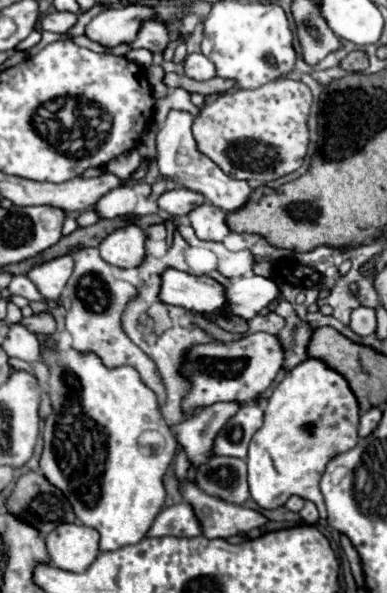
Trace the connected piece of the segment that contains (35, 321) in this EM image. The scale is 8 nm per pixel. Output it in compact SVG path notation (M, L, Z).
M42 312L42 314L34 314L34 316L30 316L30 318L22 318L20 320L20 324L24 326L24 328L28 328L30 332L34 332L34 334L46 334L46 336L50 336L52 332L54 332L54 318L48 314L48 312Z

